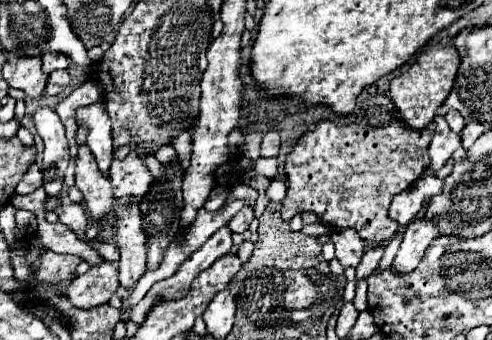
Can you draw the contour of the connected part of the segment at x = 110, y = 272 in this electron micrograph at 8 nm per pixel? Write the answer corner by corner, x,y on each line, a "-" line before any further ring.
102,260
86,274
76,276
68,286
68,300
76,308
92,308
106,304
118,288
118,262

